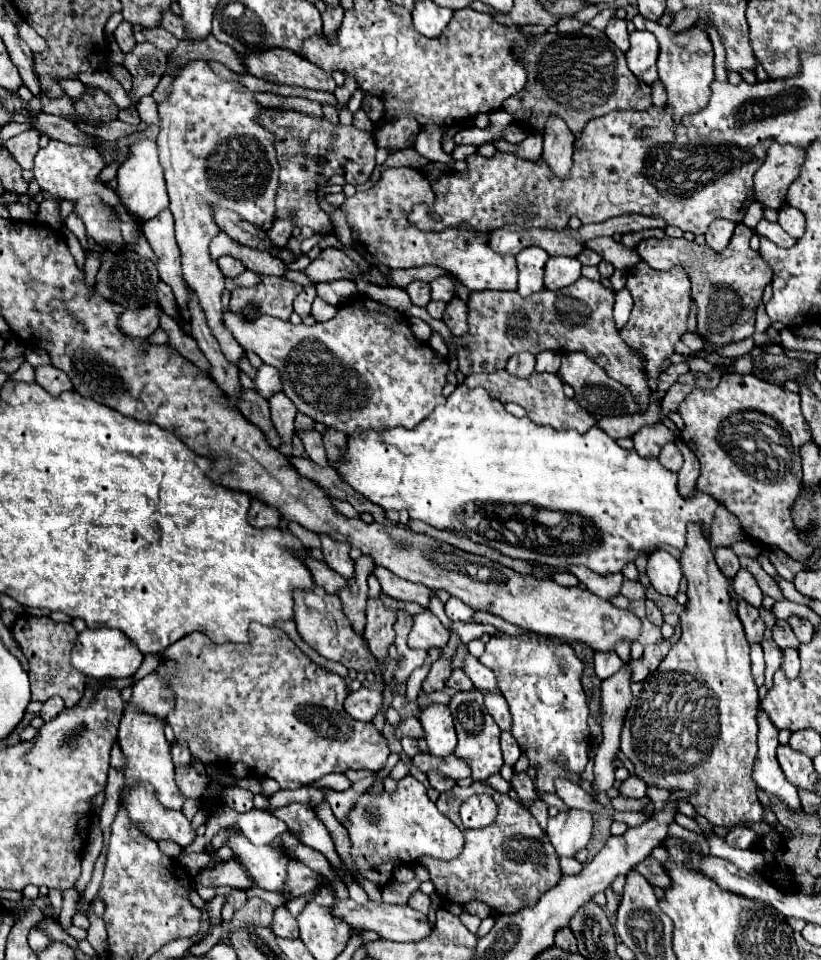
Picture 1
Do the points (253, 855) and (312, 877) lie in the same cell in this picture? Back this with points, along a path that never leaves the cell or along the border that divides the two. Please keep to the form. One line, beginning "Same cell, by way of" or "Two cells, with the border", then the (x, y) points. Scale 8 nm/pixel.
Two cells, with the border (282, 895), (281, 887), (284, 887), (285, 884), (285, 875), (287, 874), (286, 868), (288, 867), (289, 859)

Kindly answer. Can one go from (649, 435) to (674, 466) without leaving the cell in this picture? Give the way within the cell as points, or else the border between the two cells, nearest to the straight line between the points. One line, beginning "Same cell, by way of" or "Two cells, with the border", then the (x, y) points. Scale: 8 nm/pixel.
Two cells, with the border (658, 459), (658, 456), (660, 455), (662, 448), (666, 444), (669, 444), (670, 442), (676, 443)

